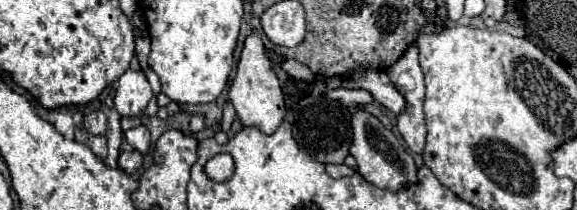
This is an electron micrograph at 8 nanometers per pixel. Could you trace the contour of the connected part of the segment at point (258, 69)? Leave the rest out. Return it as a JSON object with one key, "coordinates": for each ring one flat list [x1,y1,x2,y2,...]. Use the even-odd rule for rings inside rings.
{"coordinates":[[251,33,245,39,245,47,241,51,239,65,237,65,237,75,229,89,229,101,237,109,237,117,245,127,257,127,263,133,271,135,283,121,285,101,283,101,281,85,277,81,277,75,271,69,271,61,267,59,263,41,257,33]]}

